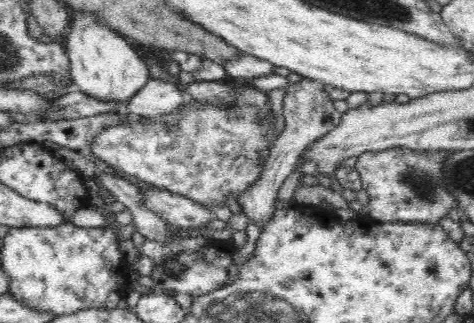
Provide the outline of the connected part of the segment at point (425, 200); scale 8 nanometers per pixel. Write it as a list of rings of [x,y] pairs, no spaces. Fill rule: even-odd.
[[[392,147],[386,151],[368,151],[358,156],[355,168],[360,174],[362,189],[369,195],[366,207],[368,215],[380,223],[428,223],[438,225],[448,216],[450,208],[457,207],[457,201],[447,191],[442,181],[443,161],[453,151],[428,152],[422,149],[406,149],[405,147]]]

